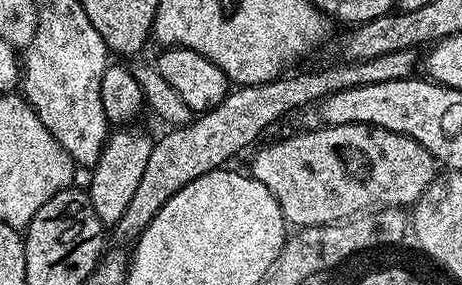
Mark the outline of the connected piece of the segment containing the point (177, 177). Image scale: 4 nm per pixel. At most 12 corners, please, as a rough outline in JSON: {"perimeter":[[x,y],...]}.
{"perimeter":[[416,49],[242,85],[154,140],[132,242],[187,183],[335,91],[414,76]]}

